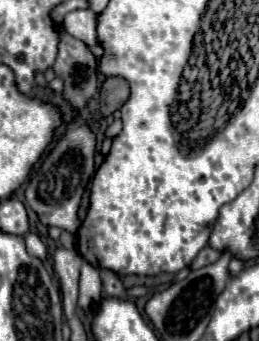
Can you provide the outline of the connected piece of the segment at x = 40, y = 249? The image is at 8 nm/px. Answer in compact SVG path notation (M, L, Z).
M28 233L28 235L24 237L24 241L26 241L26 247L28 247L28 253L34 253L34 255L40 257L40 259L46 257L46 247L44 247L44 243L40 241L38 235Z

